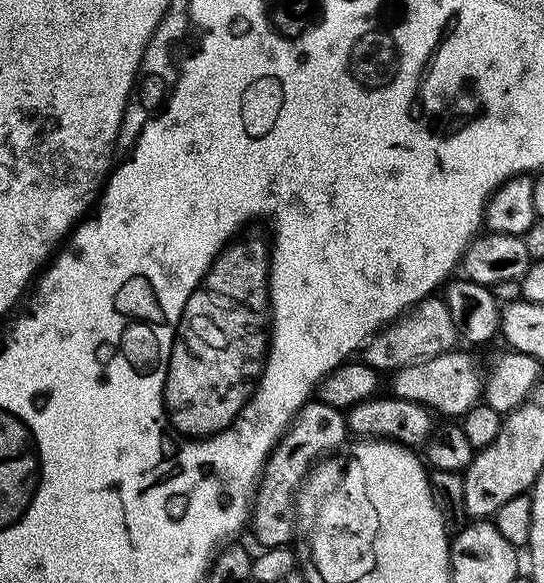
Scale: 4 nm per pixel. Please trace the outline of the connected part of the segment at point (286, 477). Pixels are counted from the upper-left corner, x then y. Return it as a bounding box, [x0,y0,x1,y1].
[251,400,348,548]

